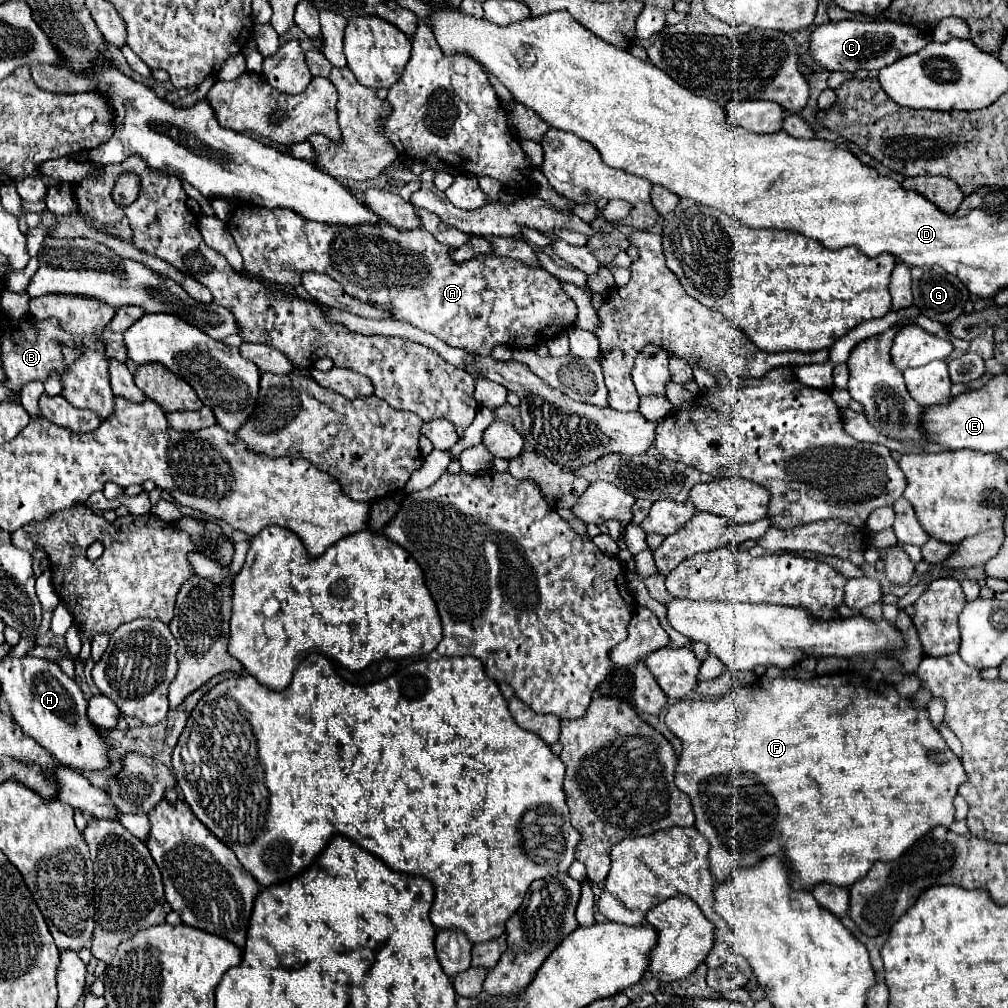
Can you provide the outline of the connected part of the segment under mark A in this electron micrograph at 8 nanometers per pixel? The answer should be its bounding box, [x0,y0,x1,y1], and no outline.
[228,205,576,357]

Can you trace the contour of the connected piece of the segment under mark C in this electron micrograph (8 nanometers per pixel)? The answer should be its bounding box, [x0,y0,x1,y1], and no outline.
[810,21,930,71]

